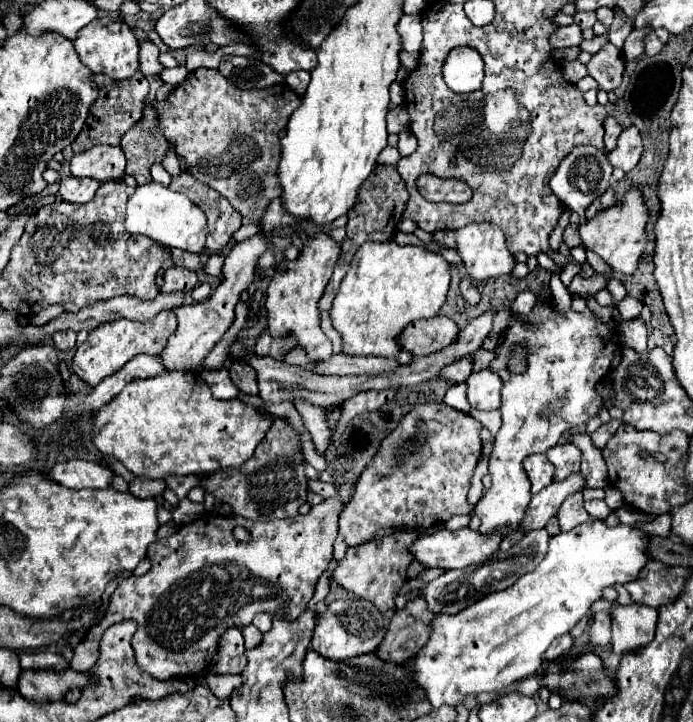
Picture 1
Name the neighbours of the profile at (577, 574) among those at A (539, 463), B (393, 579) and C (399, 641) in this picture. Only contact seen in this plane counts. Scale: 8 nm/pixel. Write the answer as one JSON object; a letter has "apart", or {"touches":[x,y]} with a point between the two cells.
{"A":"apart","B":"apart","C":{"touches":[424,643]}}

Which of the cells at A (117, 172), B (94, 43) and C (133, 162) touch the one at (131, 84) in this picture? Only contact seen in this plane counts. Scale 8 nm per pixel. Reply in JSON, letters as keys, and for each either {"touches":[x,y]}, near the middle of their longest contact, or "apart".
{"A":{"touches":[96,145]},"B":{"touches":[116,78]},"C":{"touches":[132,126]}}

